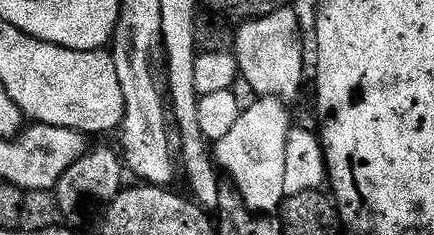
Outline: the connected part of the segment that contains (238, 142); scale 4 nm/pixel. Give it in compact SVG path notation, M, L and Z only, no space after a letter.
M273 96L254 99L250 108L246 107L241 113L239 122L231 126L228 133L215 144L215 160L222 173L229 172L233 179L232 187L241 193L241 199L245 201L246 208L253 214L273 214L280 209L286 194L285 167L287 166L287 144L291 129L289 123L289 112L284 103L276 100Z

